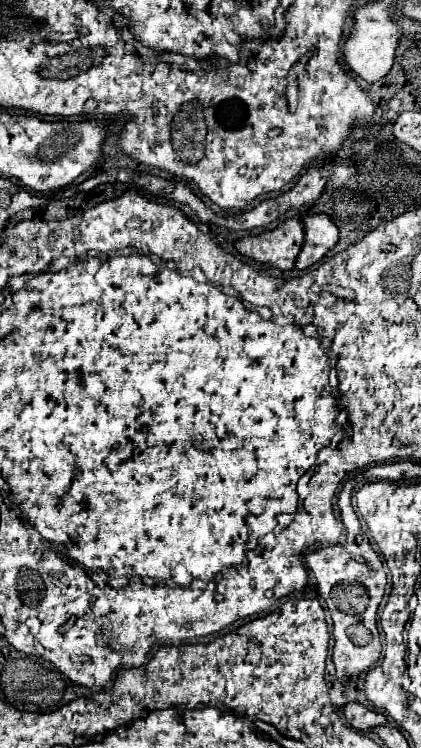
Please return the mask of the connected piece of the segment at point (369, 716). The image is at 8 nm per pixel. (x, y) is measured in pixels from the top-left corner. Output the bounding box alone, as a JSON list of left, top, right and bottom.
[344,703,386,731]

